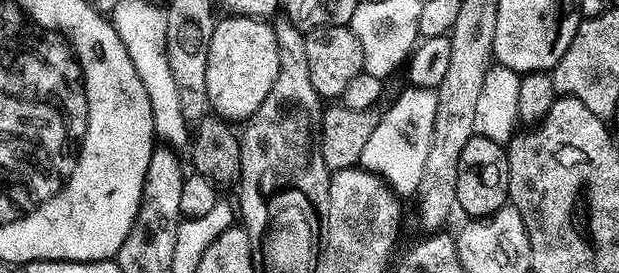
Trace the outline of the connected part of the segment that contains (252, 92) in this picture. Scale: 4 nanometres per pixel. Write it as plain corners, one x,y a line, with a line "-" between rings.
237,16
223,19
214,24
212,44
208,44
208,73
204,77
211,111
231,124
238,124
254,115
256,108
264,104
264,96
268,96
272,84
276,84
280,52
269,21

